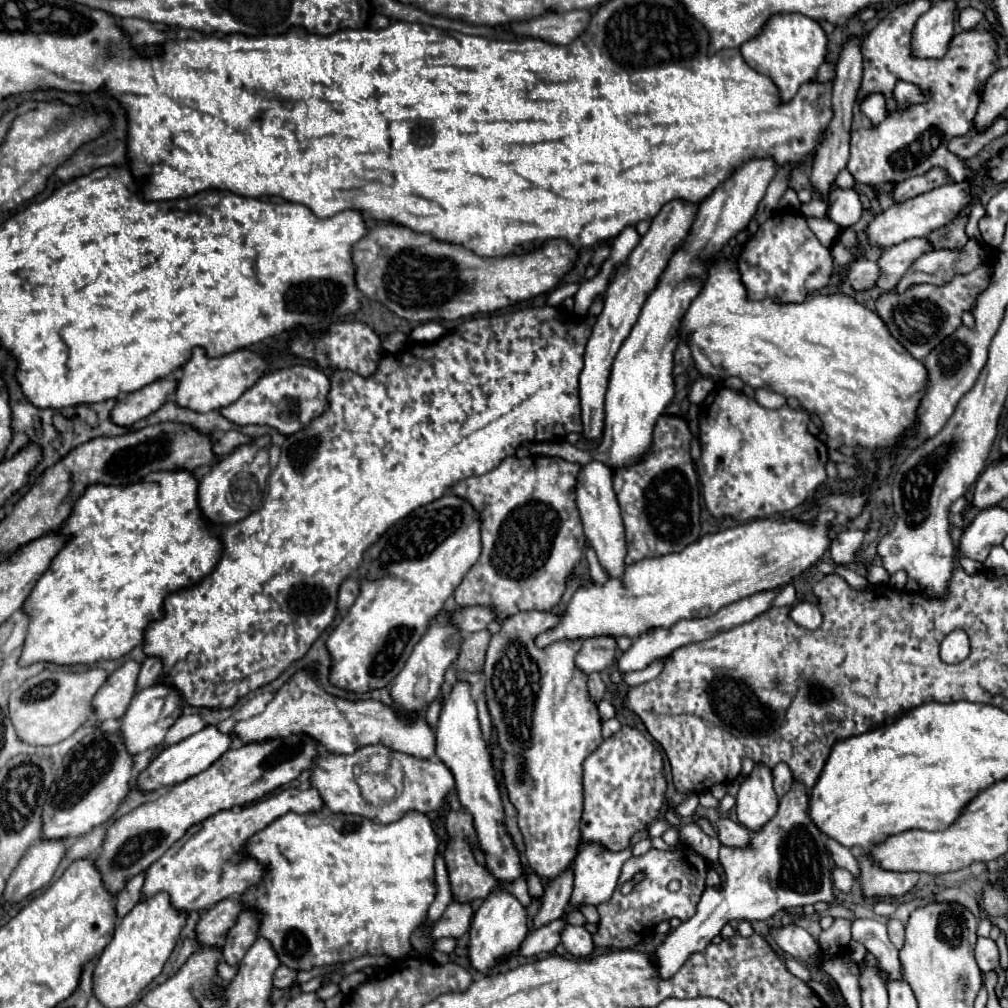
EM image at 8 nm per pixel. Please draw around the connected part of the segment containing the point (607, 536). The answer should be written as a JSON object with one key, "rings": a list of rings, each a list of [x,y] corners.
{"rings":[[[589,461],[579,471],[575,495],[577,495],[577,507],[581,513],[585,535],[589,539],[589,543],[593,545],[593,549],[599,557],[599,563],[603,565],[607,575],[611,575],[611,577],[621,575],[625,569],[623,559],[627,553],[627,543],[625,543],[625,527],[621,521],[619,503],[617,503],[617,497],[613,491],[613,471],[607,465],[603,465],[601,461]]]}

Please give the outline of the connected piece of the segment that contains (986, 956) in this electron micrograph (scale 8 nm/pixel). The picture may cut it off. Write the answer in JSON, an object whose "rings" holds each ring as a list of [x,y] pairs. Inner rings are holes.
{"rings":[[[979,937],[977,945],[975,945],[975,959],[977,959],[977,965],[983,973],[987,973],[991,969],[997,969],[999,949],[997,949],[995,941],[989,939],[989,937]]]}

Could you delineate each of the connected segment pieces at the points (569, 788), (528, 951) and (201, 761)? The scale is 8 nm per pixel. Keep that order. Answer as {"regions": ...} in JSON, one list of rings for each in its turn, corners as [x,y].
{"regions":[[[[521,611],[509,617],[501,631],[491,637],[487,659],[485,659],[485,695],[491,719],[499,733],[499,745],[505,753],[503,775],[509,789],[509,799],[519,813],[519,829],[525,843],[525,857],[529,867],[547,883],[569,869],[577,855],[581,841],[581,813],[583,813],[583,761],[593,753],[601,737],[601,721],[597,705],[587,695],[587,675],[575,667],[575,655],[581,649],[577,641],[557,641],[545,649],[539,649],[533,639],[535,635],[557,625],[559,615],[543,611]]],[[[557,919],[541,929],[537,929],[535,933],[527,935],[525,941],[521,943],[521,947],[511,953],[509,957],[533,957],[533,955],[539,955],[539,953],[551,953],[555,951],[555,947],[559,945],[559,935],[561,935],[561,929],[565,927],[565,919]]],[[[205,727],[203,731],[191,735],[189,739],[177,743],[177,745],[171,745],[167,749],[163,749],[151,763],[145,771],[141,771],[137,775],[137,789],[139,791],[157,791],[161,787],[167,787],[167,785],[177,785],[181,781],[187,781],[189,777],[205,771],[209,765],[213,765],[229,747],[231,747],[231,741],[233,737],[229,737],[227,733],[219,733],[217,727]]]]}

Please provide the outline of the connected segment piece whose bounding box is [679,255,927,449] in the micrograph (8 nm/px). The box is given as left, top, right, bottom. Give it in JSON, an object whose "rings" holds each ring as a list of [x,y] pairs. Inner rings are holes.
{"rings":[[[723,255],[709,261],[701,291],[681,319],[679,339],[687,341],[693,363],[701,375],[721,379],[723,369],[725,377],[739,375],[749,387],[761,387],[799,399],[807,413],[815,413],[821,419],[829,437],[829,449],[839,449],[841,445],[867,449],[893,445],[907,427],[915,425],[915,411],[927,385],[927,369],[923,363],[913,359],[889,335],[877,313],[857,303],[851,295],[813,293],[803,303],[781,303],[769,297],[751,301],[737,263]]]}

